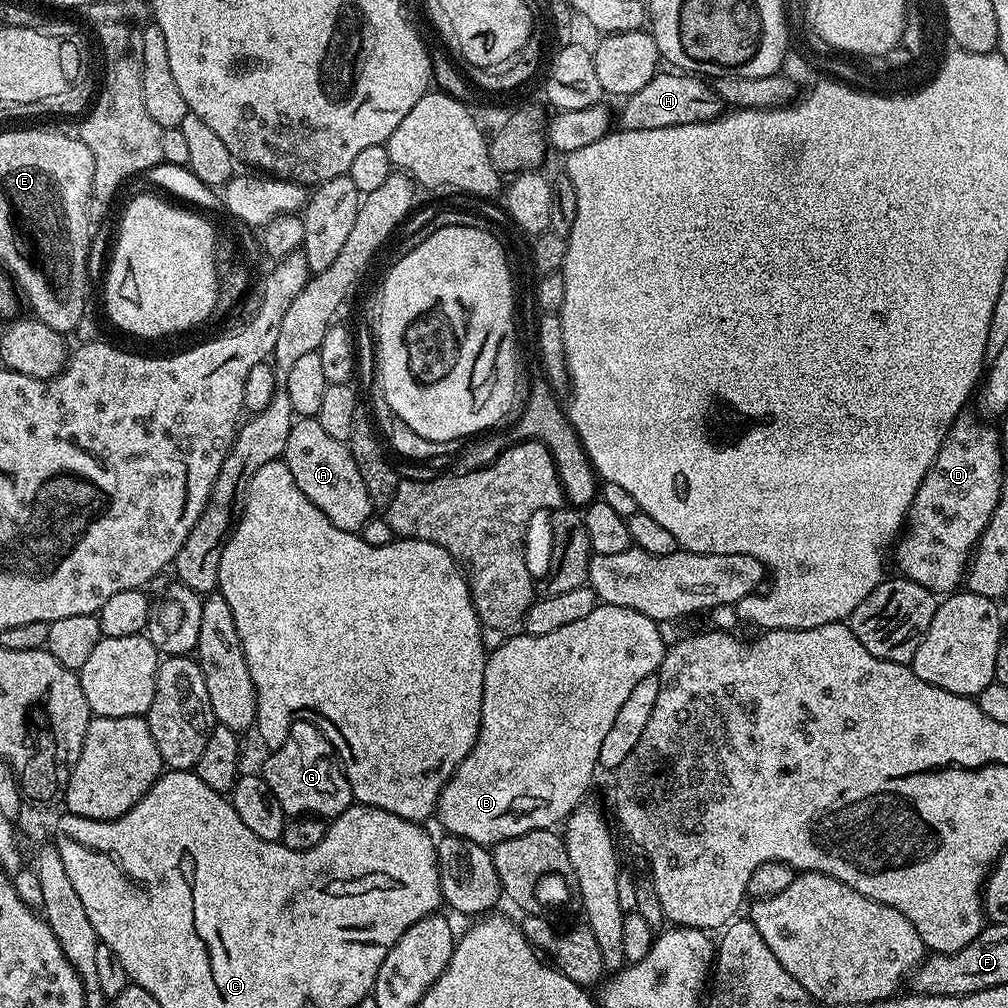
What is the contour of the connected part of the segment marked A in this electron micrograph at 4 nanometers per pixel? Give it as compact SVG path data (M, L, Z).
M300 418L293 423L290 438L286 438L282 463L292 475L292 480L298 482L300 495L307 498L333 528L356 534L366 521L372 519L374 509L370 494L366 490L366 482L362 482L362 474L358 474L352 451L345 441L330 438L316 419Z

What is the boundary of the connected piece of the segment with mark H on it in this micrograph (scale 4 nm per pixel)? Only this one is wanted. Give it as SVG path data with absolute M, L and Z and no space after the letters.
M676 70L657 72L646 86L642 86L642 90L638 90L638 94L623 97L621 104L624 105L620 108L620 116L618 112L618 124L623 130L662 130L666 126L714 120L722 112L721 98L707 79Z

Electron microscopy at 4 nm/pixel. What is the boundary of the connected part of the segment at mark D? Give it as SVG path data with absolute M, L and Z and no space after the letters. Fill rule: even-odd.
M961 414L952 423L947 440L938 450L938 458L934 458L926 478L922 478L914 494L914 502L908 508L908 519L894 550L901 570L899 573L937 594L950 594L963 583L970 555L1000 501L1002 470L1006 467L1006 458L1000 453L1000 432L983 424L988 423L983 419L975 420L968 415Z

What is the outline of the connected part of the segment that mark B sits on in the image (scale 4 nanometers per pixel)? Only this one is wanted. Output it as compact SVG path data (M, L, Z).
M597 603L586 618L578 622L570 622L570 626L562 626L553 630L551 634L529 636L521 634L510 638L502 646L491 649L484 662L484 693L482 694L482 718L480 719L480 733L463 762L456 767L456 772L445 782L440 791L440 798L436 801L435 815L440 816L440 824L445 833L461 836L470 842L478 842L485 846L495 846L506 838L514 838L518 834L526 834L530 830L557 827L556 823L567 821L568 816L585 799L588 787L592 784L592 775L598 772L600 759L598 750L602 750L602 741L610 730L610 725L622 710L627 696L634 691L634 686L642 682L642 678L655 676L659 673L660 663L664 660L666 643L660 633L661 625L657 621L646 618L646 614L638 614L638 610L630 610L613 604Z

